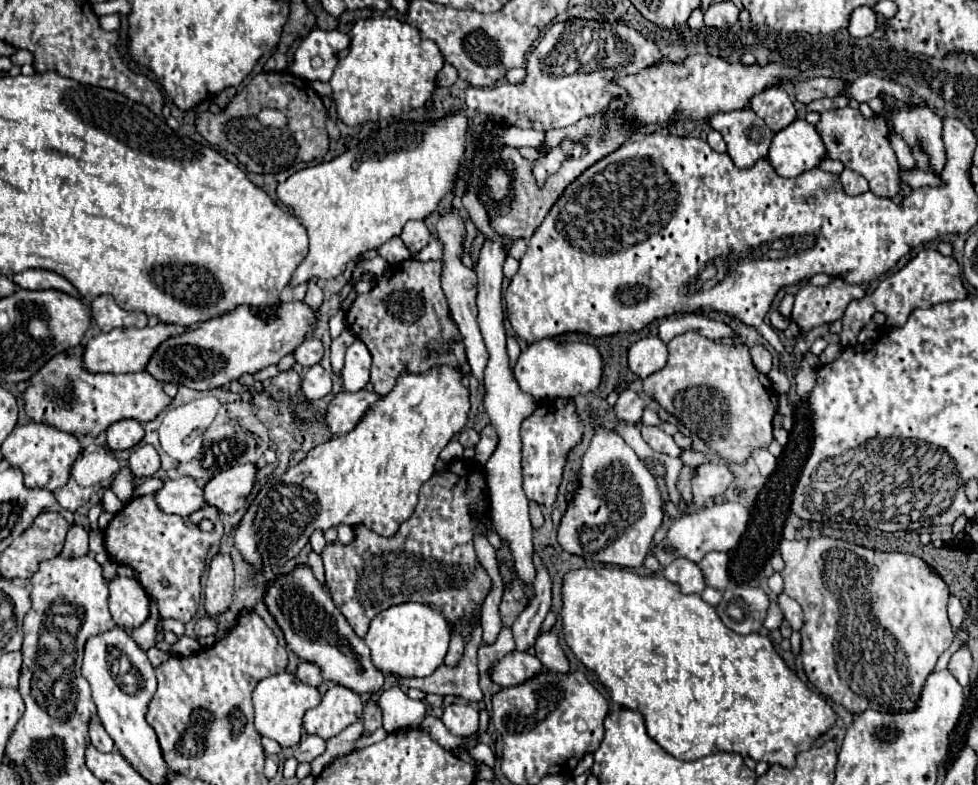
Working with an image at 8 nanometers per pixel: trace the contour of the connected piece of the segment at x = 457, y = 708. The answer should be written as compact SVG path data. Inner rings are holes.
M451 703L445 707L441 721L449 729L449 733L457 737L469 737L479 727L479 713L469 703Z

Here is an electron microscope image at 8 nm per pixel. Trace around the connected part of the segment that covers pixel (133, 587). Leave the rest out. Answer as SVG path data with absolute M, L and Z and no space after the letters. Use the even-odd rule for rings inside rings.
M115 577L109 583L109 607L113 621L125 629L143 625L151 615L143 587L129 577Z

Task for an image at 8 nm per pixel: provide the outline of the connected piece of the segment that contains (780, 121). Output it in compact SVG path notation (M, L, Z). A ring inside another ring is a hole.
M769 87L751 99L751 109L777 133L797 119L793 99L783 87Z

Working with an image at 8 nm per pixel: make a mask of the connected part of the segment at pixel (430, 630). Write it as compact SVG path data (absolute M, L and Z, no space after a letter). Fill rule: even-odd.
M401 603L393 605L373 617L365 643L371 649L373 665L381 673L397 677L427 677L443 663L449 647L449 625L447 621L427 605L421 603Z

